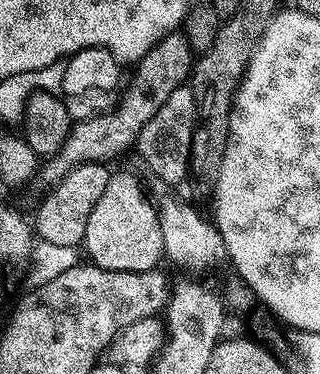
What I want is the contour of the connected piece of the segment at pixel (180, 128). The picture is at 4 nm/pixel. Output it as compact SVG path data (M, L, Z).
M190 84L177 87L177 91L169 94L169 99L157 107L157 115L141 127L141 135L136 139L134 148L139 149L139 157L147 164L147 169L156 178L156 182L179 187L178 185L188 180L189 166L191 163L191 144L197 114L195 111L195 96Z

